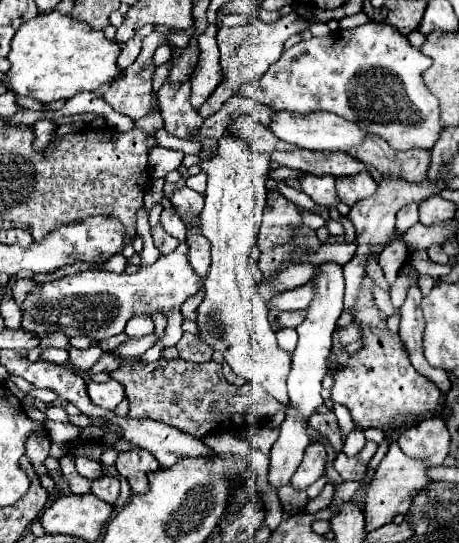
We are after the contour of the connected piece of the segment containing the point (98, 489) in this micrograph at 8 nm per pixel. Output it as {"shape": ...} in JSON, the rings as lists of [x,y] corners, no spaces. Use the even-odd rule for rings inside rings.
{"shape":[[[101,475],[91,481],[91,493],[95,497],[103,499],[105,503],[113,505],[119,497],[119,479],[111,477],[111,475]]]}

